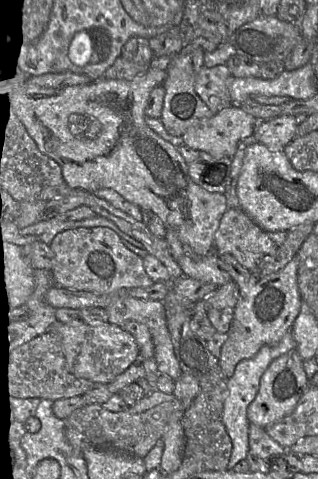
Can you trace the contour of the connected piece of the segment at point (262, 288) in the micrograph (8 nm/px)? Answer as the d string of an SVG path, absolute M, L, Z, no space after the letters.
M229 253L218 255L240 292L239 302L233 309L233 320L219 357L224 375L229 379L242 360L253 357L264 345L278 343L291 330L299 315L302 298L298 287L298 257L281 270L260 275L251 273Z

